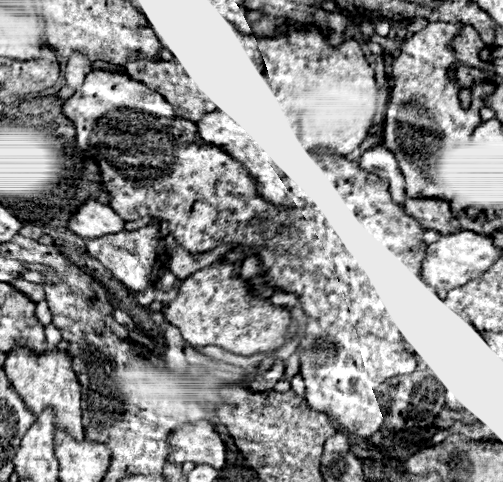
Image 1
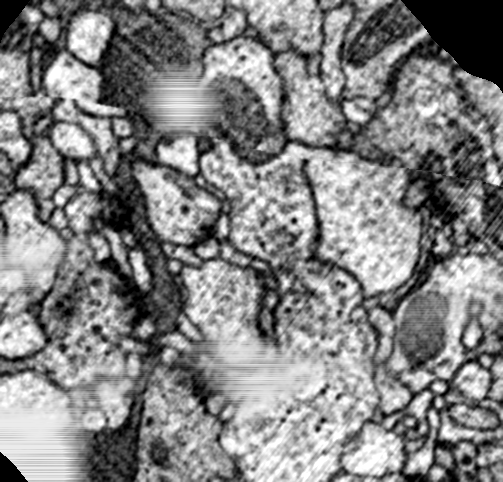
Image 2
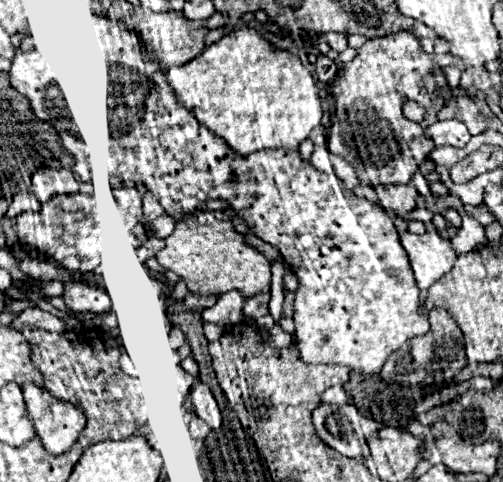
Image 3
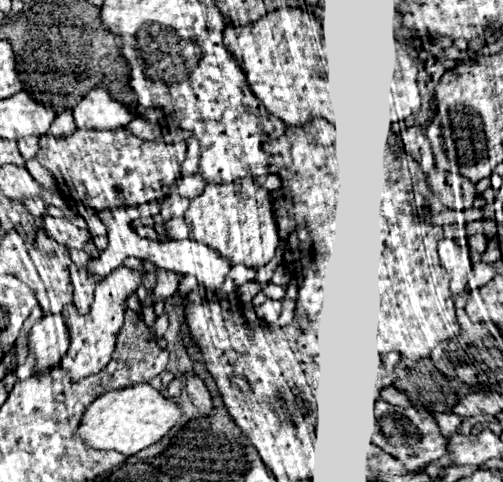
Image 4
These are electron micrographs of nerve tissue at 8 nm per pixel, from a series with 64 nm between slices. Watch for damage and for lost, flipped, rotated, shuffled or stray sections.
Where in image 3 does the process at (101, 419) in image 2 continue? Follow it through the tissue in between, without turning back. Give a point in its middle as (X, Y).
(198, 428)

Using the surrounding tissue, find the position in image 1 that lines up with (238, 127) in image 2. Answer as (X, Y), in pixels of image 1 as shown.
(150, 138)

